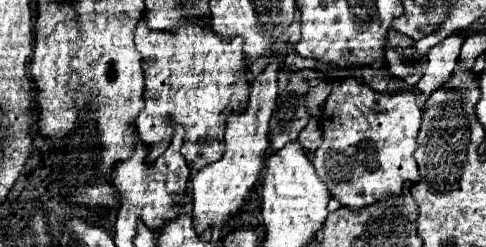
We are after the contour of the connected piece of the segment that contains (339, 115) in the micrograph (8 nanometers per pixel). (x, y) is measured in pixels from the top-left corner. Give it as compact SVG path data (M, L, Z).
M349 79L335 81L321 125L323 143L313 155L313 165L341 207L353 207L353 211L367 207L369 203L401 195L405 185L421 179L413 157L421 129L421 109L413 91L403 89L389 95L361 83L349 83Z

